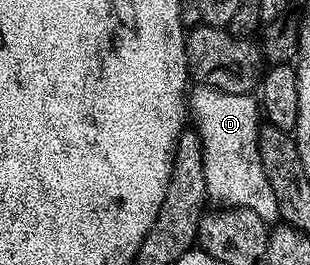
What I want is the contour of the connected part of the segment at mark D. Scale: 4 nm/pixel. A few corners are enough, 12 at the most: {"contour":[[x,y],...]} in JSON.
{"contour":[[196,85],[187,101],[208,195],[275,224],[252,95]]}

